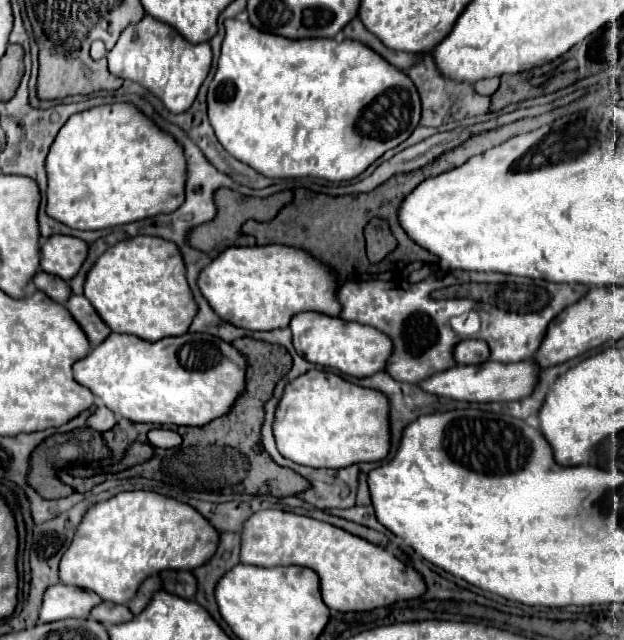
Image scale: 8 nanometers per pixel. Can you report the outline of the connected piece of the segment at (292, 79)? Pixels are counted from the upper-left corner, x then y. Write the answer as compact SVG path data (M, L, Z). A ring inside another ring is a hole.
M236 18L224 22L226 36L214 80L208 88L208 118L218 142L230 156L268 178L324 178L346 182L358 178L386 150L404 142L420 120L420 98L412 80L374 50L356 40L306 38L286 40L252 28Z

